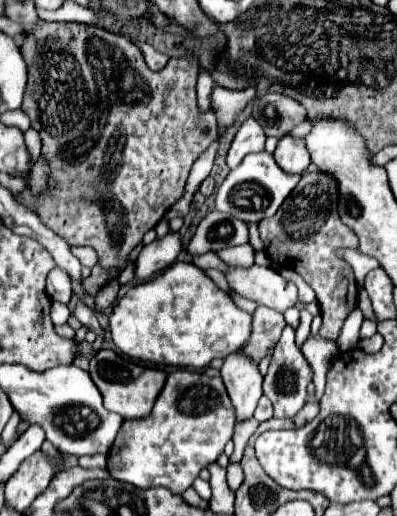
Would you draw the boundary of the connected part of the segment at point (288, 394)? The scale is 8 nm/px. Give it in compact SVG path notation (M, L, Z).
M286 326L282 338L274 348L268 374L264 376L264 396L268 396L274 406L274 418L292 418L294 414L298 414L298 410L306 404L306 386L310 382L312 382L312 368L294 342L294 330Z

